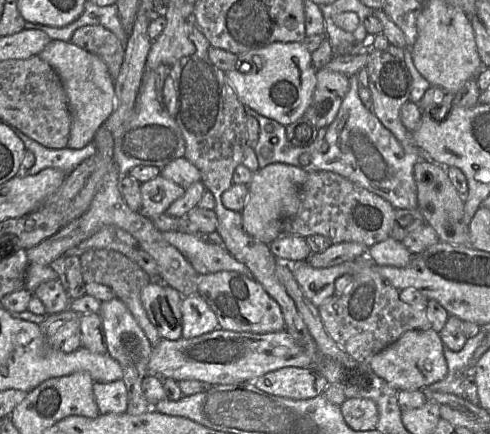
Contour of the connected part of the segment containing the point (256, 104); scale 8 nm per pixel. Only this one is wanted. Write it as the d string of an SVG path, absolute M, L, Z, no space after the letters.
M273 42L235 55L237 60L247 63L249 71L241 72L234 69L227 70L224 74L244 106L284 126L304 115L312 101L317 70L312 65L311 52L303 42Z

